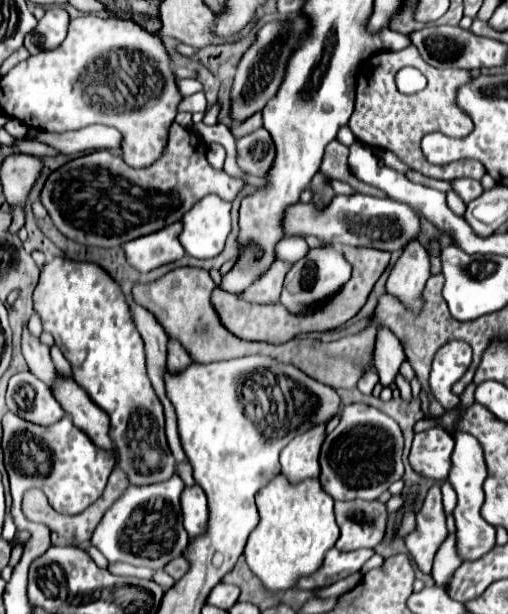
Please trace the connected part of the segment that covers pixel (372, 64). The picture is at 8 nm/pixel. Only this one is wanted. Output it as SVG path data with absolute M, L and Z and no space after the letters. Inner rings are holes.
M407 47L399 51L377 52L359 70L355 112L351 114L349 126L351 126L353 134L357 136L357 140L361 140L363 144L391 150L403 164L407 164L411 170L405 176L409 180L431 186L431 188L437 188L437 190L443 190L443 192L449 192L451 190L449 182L455 180L455 178L477 180L477 162L459 160L459 162L447 164L447 166L433 166L425 160L419 142L429 132L443 132L443 134L461 138L461 136L467 136L473 130L473 122L471 122L469 114L463 108L457 106L459 88L469 84L471 80L473 80L471 72L437 70L437 68L429 66L421 58L421 54L415 47ZM403 66L413 66L413 68L423 72L423 76L427 78L427 88L423 92L407 96L407 94L401 94L397 90L395 74ZM443 180L449 180L449 182L443 182Z

